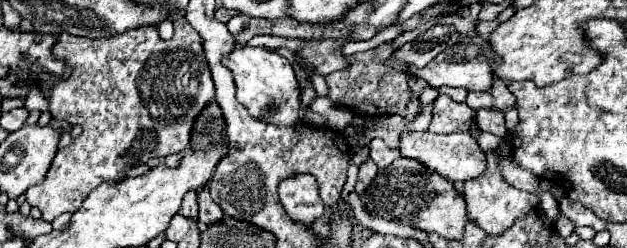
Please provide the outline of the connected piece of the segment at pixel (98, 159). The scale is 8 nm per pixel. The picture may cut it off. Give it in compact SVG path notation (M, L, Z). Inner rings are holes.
M185 17L175 21L175 35L171 41L163 41L155 27L147 27L147 31L127 31L127 35L115 35L115 39L79 39L73 35L59 35L53 55L73 67L73 73L65 81L51 81L49 111L53 117L63 113L69 123L81 125L83 133L57 151L45 181L25 193L27 203L37 207L45 221L53 221L65 211L77 211L85 195L105 181L125 179L125 171L133 165L147 163L151 157L181 153L189 145L195 119L215 99L215 85L205 59L203 41ZM149 105L163 107L159 117L149 113Z

